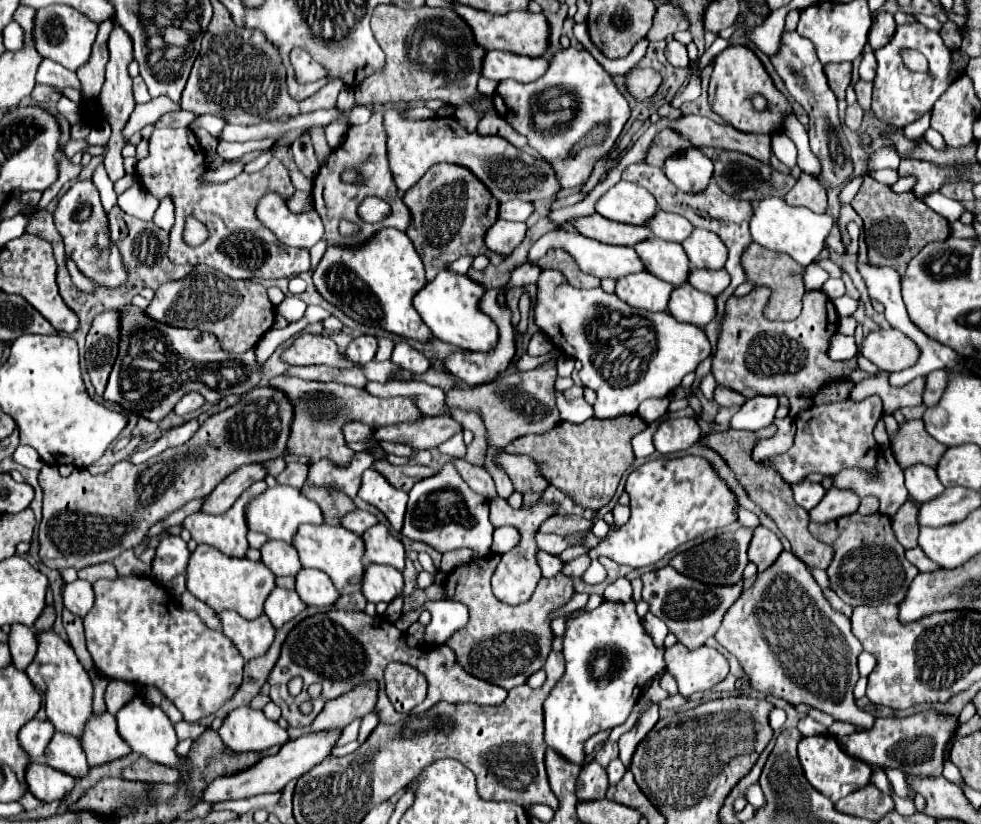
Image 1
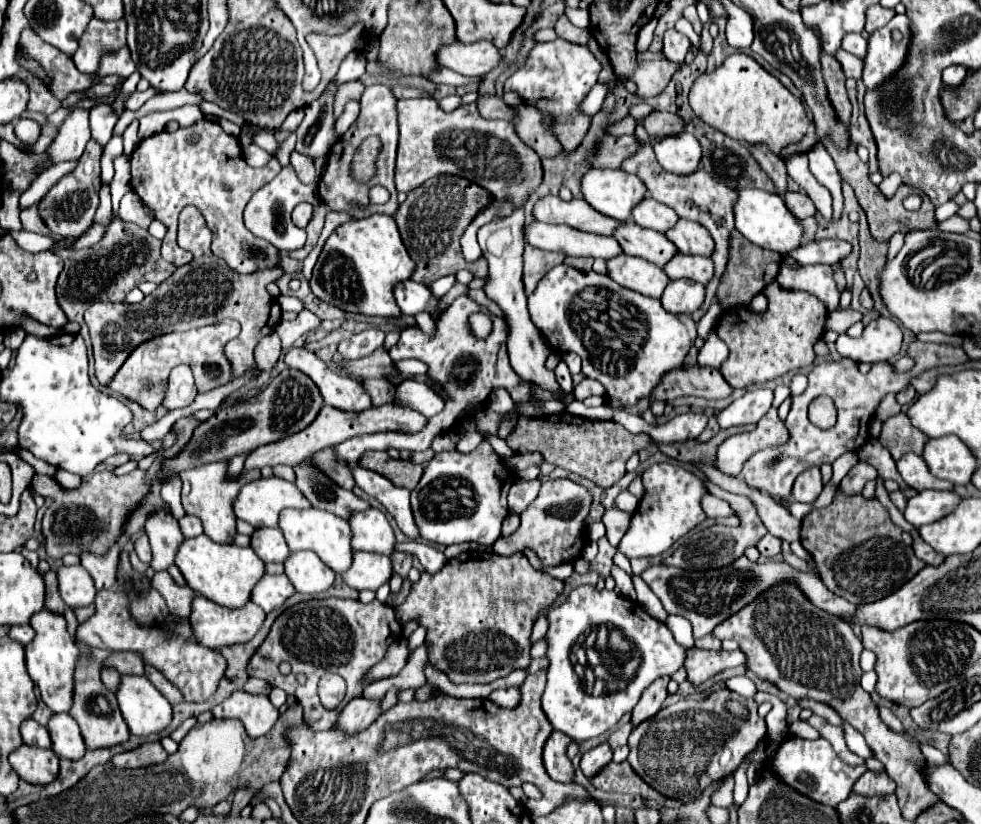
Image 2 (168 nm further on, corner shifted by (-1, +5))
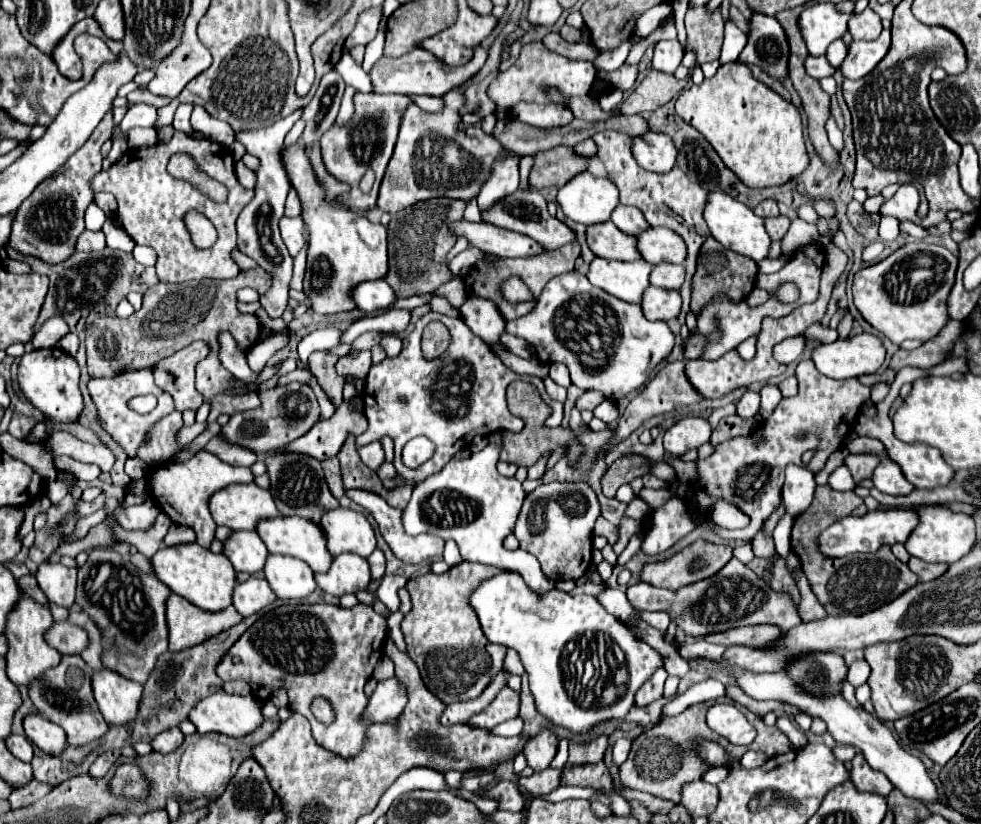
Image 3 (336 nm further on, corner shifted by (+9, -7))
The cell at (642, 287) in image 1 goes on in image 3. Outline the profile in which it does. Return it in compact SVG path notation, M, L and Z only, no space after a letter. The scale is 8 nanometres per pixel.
M596 257L590 263L588 269L588 281L606 293L628 301L628 303L640 303L644 289L650 285L648 275L652 271L652 265L644 259L636 259L632 263L624 261L608 261Z

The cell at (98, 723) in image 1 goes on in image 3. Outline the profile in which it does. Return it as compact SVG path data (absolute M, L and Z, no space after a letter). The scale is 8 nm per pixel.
M62 655L62 661L56 667L50 667L48 671L44 671L44 675L40 675L40 679L34 679L28 685L28 695L36 705L38 713L60 725L66 733L68 743L74 747L86 745L102 737L108 729L92 695L90 673L90 667L84 663L80 655Z

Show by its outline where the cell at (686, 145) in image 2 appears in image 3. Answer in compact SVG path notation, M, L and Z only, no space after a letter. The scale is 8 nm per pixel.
M658 131L632 137L632 155L640 167L654 173L666 173L676 165L676 147L672 139Z

